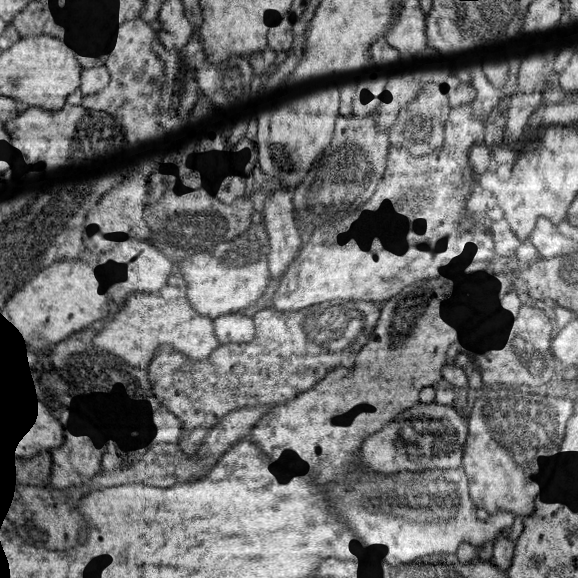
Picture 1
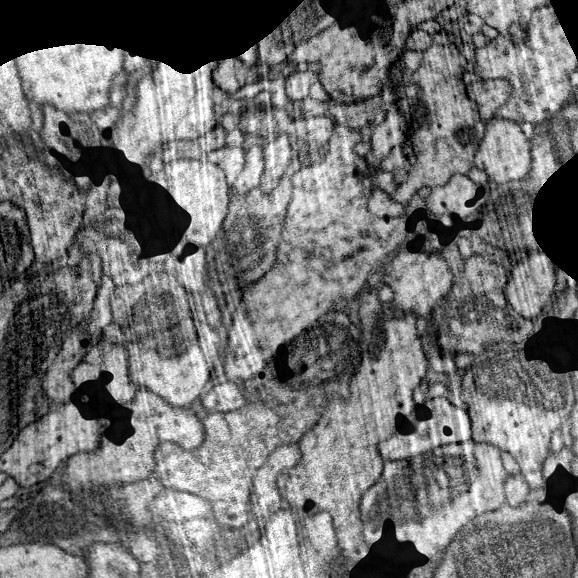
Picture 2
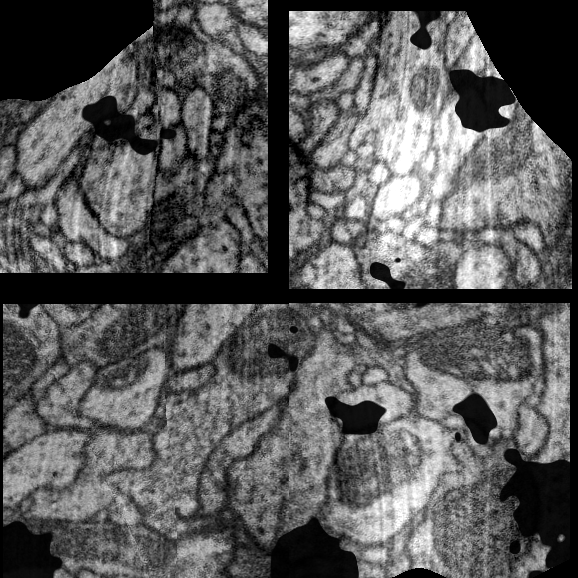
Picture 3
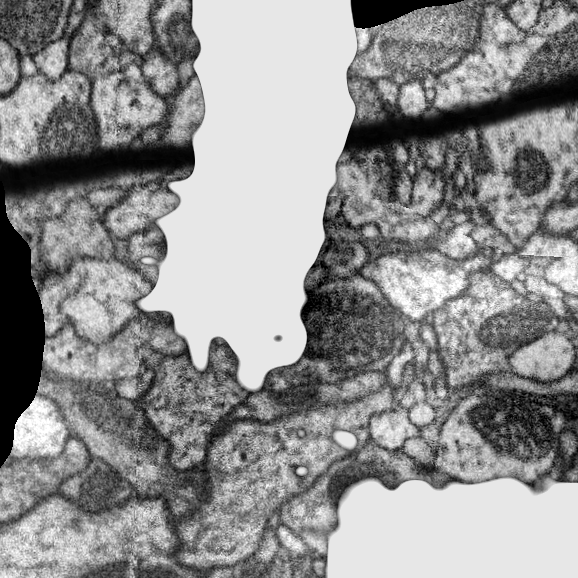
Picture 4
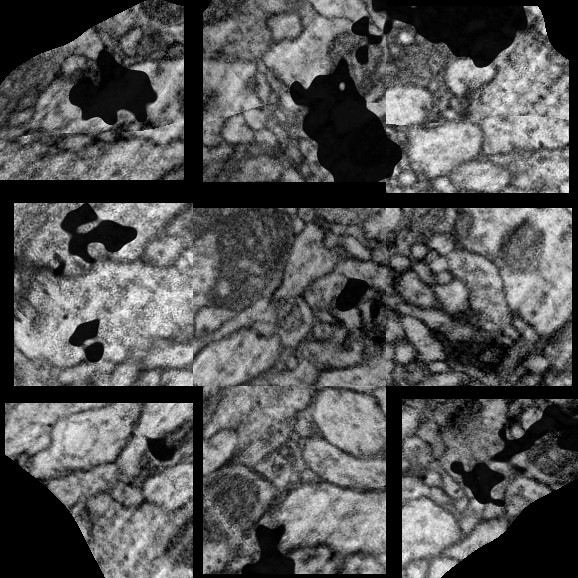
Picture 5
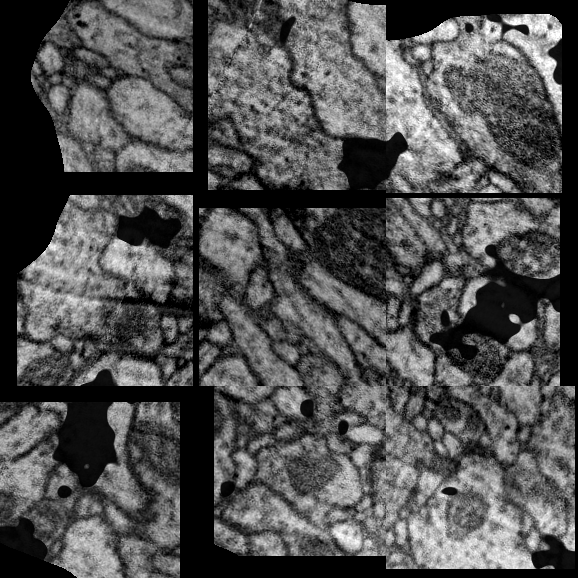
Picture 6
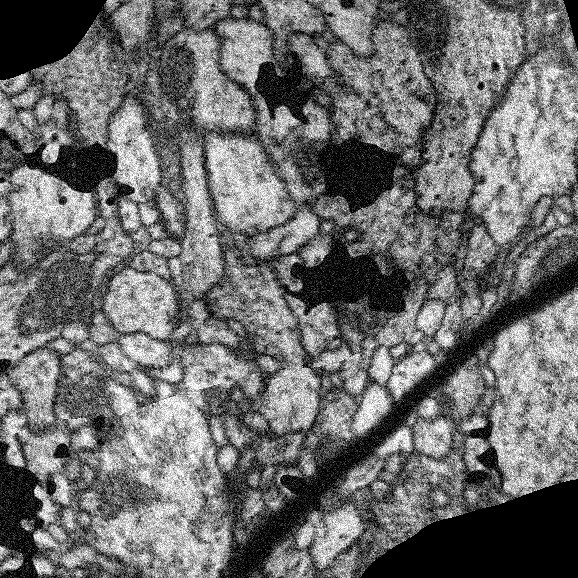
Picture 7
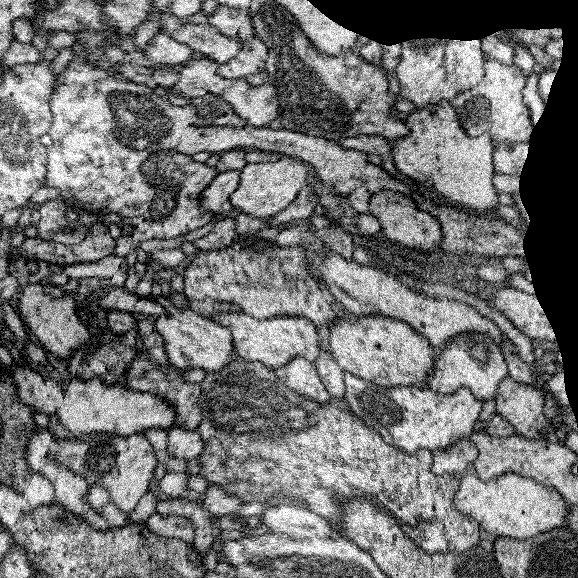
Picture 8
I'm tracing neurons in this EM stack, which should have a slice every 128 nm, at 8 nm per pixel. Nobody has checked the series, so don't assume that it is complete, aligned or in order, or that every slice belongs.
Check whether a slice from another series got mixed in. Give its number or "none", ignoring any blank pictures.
none

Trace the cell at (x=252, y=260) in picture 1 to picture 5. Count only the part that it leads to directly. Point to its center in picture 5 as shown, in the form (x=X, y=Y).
(x=173, y=425)

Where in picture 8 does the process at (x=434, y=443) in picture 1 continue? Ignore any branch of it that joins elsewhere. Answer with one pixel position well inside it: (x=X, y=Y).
(x=188, y=446)

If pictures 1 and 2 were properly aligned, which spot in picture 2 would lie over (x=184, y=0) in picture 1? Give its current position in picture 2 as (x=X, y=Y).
(x=5, y=98)

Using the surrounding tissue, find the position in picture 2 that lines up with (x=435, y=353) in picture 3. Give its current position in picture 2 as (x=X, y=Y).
(x=485, y=374)

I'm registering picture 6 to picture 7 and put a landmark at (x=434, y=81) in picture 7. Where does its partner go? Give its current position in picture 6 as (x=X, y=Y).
(x=275, y=31)

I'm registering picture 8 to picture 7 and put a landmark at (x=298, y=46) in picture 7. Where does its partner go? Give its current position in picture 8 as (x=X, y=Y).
(x=463, y=444)

